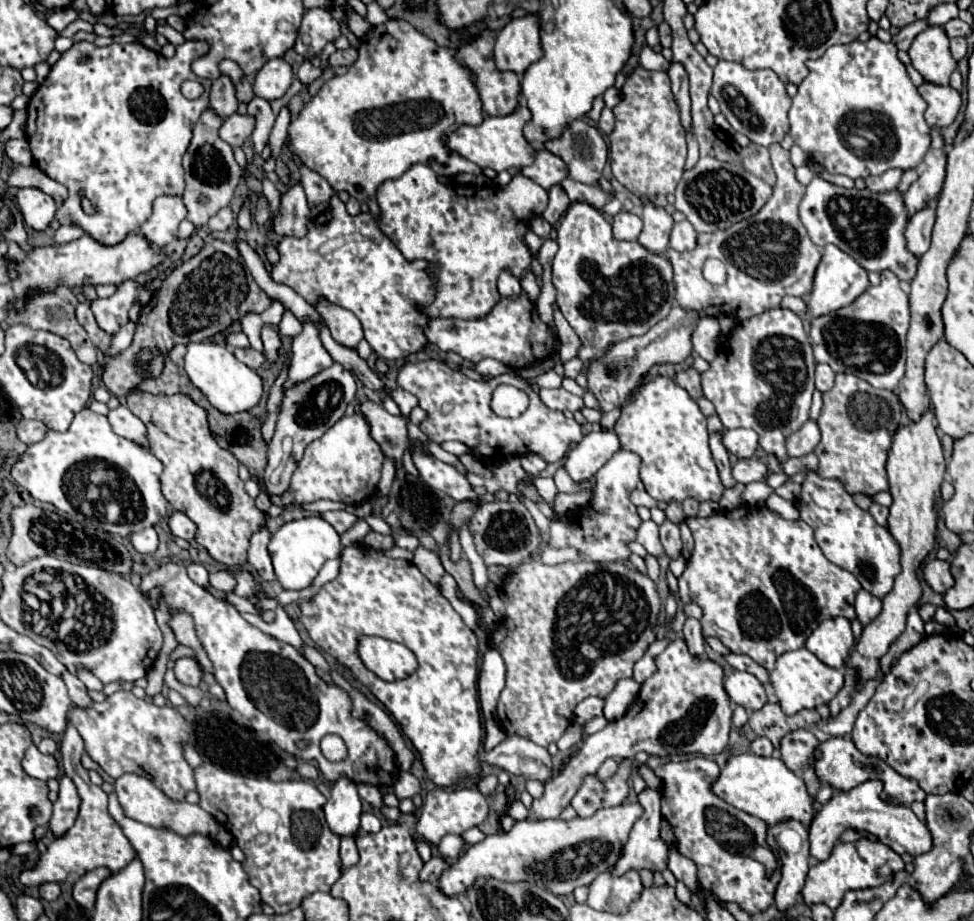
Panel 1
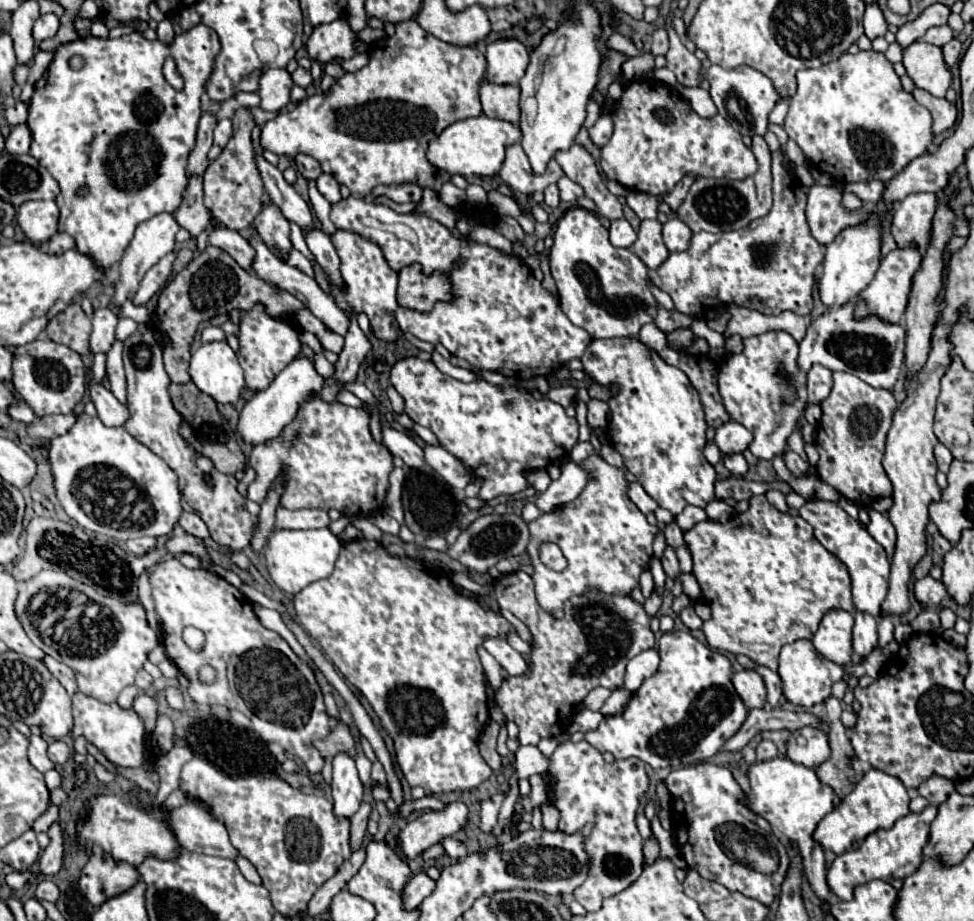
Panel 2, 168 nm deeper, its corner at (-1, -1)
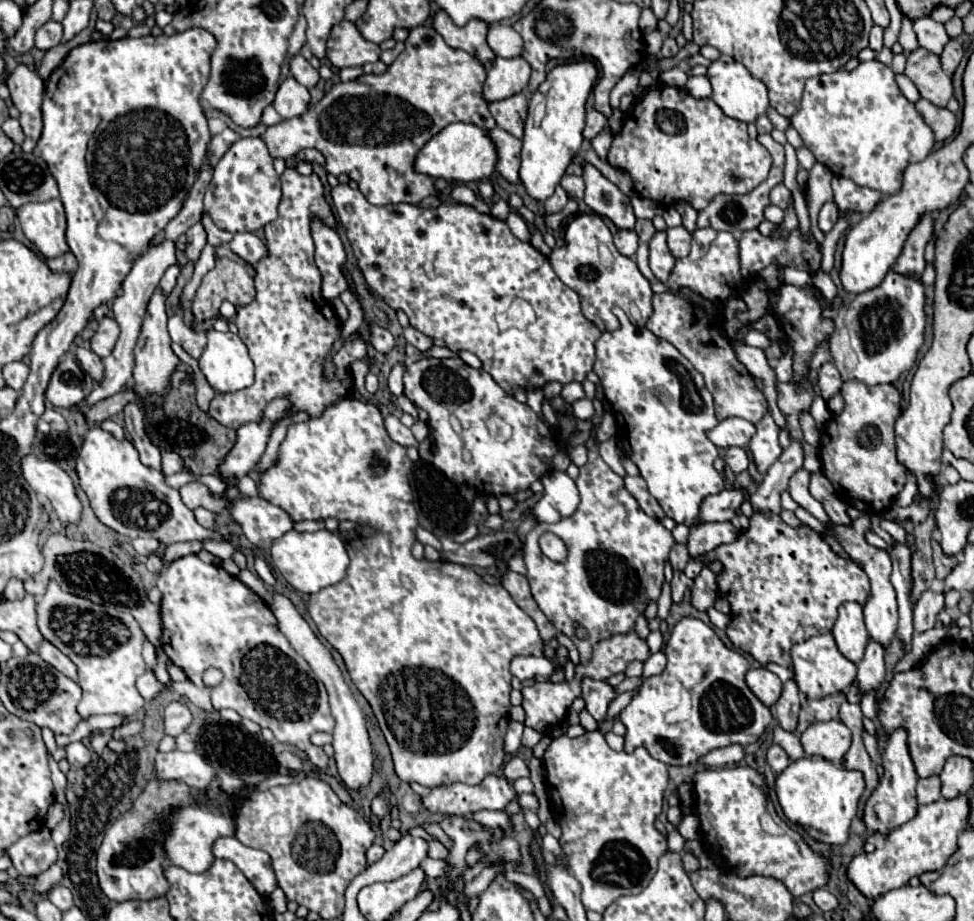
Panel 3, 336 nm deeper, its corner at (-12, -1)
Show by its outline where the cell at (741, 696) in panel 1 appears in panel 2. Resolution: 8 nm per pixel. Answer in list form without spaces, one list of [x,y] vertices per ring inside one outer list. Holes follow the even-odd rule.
[[[738,671],[732,675],[732,683],[742,697],[746,709],[762,709],[766,705],[764,679],[756,671]]]

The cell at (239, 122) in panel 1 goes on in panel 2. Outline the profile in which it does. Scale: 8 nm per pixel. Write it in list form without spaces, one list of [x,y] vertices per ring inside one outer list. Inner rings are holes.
[[[230,119],[218,121],[218,125],[214,129],[214,145],[208,151],[210,161],[214,161],[222,153],[222,147],[226,147],[226,143],[230,141],[230,135],[232,135],[232,121]]]

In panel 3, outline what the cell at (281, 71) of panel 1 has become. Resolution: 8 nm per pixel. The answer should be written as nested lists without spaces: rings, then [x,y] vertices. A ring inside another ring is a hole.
[[[287,77],[275,93],[273,107],[283,119],[289,119],[289,117],[303,115],[307,111],[309,99],[311,99],[309,91],[301,83],[297,83],[293,77]]]

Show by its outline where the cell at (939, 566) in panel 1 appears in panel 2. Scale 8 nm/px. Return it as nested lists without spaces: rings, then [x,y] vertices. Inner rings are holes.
[[[930,575],[924,579],[918,579],[914,583],[914,597],[924,609],[936,609],[940,607],[942,597],[946,595],[946,587],[942,581],[932,579]]]

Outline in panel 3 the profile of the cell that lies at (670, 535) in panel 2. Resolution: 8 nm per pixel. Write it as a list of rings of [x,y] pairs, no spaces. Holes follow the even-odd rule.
[[[675,543],[673,549],[671,549],[671,555],[669,555],[669,561],[673,565],[673,569],[685,569],[685,565],[689,563],[689,551],[687,551],[687,545],[683,543]]]

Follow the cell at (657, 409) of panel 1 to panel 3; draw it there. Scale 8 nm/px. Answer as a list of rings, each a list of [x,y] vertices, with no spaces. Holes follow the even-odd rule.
[[[619,307],[615,309],[615,315],[621,321],[621,329],[613,333],[605,331],[599,337],[595,343],[597,359],[593,371],[599,375],[605,397],[613,405],[619,441],[627,445],[627,455],[639,467],[641,477],[647,481],[649,493],[659,501],[667,517],[671,517],[675,523],[691,527],[697,521],[697,511],[701,509],[705,497],[725,489],[723,475],[713,467],[719,451],[707,437],[709,427],[717,425],[713,397],[703,383],[703,375],[669,341],[657,339],[647,327],[631,325]]]

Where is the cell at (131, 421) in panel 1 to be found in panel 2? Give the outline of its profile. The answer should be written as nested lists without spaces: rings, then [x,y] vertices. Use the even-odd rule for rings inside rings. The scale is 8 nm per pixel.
[[[90,377],[88,391],[90,391],[92,403],[96,405],[98,417],[100,417],[100,421],[104,425],[108,425],[108,427],[122,427],[126,423],[126,419],[130,417],[130,413],[126,411],[126,405],[118,403],[118,399],[114,399],[114,395],[102,383],[96,383]]]

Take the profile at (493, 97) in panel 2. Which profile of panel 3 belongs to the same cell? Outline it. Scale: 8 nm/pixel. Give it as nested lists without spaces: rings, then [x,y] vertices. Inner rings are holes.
[[[523,93],[489,103],[489,111],[497,121],[497,127],[509,131],[515,137],[523,135],[523,123],[527,117],[527,97]]]

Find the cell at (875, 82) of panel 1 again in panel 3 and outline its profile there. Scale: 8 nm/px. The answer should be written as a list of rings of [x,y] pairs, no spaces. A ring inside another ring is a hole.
[[[877,59],[859,63],[859,67],[853,71],[839,69],[831,75],[817,75],[809,79],[805,83],[801,109],[791,117],[791,125],[797,129],[805,147],[815,155],[815,159],[829,167],[833,175],[847,177],[857,185],[877,189],[883,195],[897,193],[901,189],[905,167],[925,159],[935,145],[933,129],[925,123],[925,119],[921,119],[915,103],[901,93],[893,69]]]

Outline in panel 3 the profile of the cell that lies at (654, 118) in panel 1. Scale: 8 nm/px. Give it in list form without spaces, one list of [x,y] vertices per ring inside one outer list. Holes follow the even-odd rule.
[[[657,83],[651,87],[627,113],[621,131],[615,135],[607,155],[609,165],[623,169],[631,175],[635,191],[641,197],[653,199],[661,207],[669,207],[675,201],[689,201],[701,211],[719,193],[749,193],[761,181],[765,181],[771,169],[769,151],[747,135],[747,125],[727,117],[711,99],[693,99],[685,89]]]

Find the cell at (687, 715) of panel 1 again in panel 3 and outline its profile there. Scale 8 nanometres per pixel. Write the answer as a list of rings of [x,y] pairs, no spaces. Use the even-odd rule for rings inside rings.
[[[685,617],[681,619],[665,645],[667,667],[661,675],[649,677],[643,681],[639,693],[633,701],[621,711],[619,719],[627,727],[625,733],[625,751],[633,753],[637,747],[645,747],[649,755],[665,765],[693,765],[703,755],[713,749],[721,749],[733,743],[749,745],[755,743],[757,737],[771,723],[771,711],[753,695],[753,691],[745,683],[745,673],[749,669],[749,661],[735,649],[729,649],[721,643],[715,631],[699,619]]]

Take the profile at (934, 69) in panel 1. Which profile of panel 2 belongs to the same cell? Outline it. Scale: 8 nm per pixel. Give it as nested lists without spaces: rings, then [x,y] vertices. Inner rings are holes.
[[[914,41],[904,49],[904,67],[906,75],[914,81],[916,87],[928,91],[934,97],[944,97],[952,75],[942,59],[942,49],[930,43]]]

